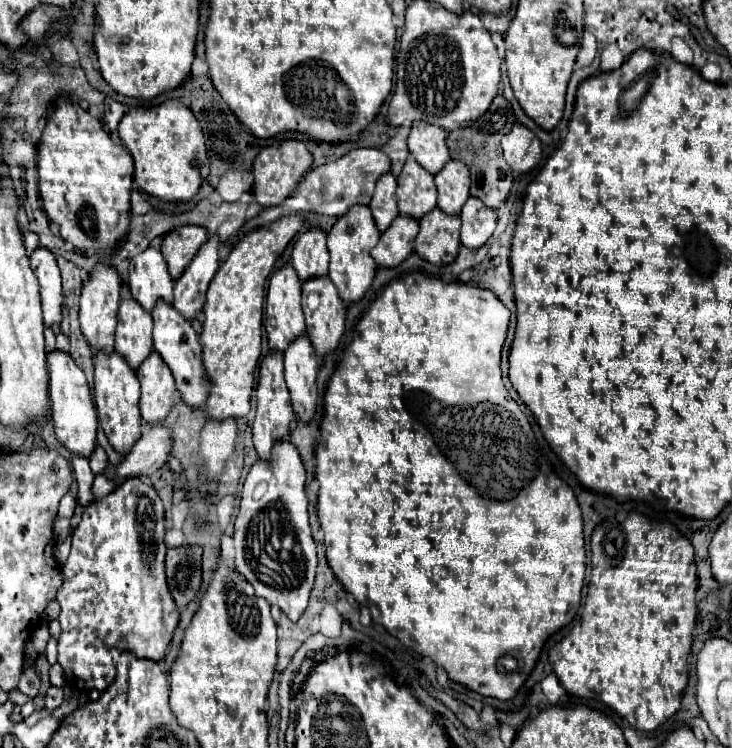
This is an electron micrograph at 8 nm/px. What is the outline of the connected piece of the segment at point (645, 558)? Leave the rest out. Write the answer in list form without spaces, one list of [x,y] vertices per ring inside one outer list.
[[[630,512],[622,524],[602,522],[590,536],[592,576],[580,622],[550,652],[550,664],[568,694],[602,700],[614,708],[632,728],[652,732],[680,706],[680,694],[688,682],[688,654],[696,624],[698,574],[694,548],[672,526],[658,526],[640,512]]]

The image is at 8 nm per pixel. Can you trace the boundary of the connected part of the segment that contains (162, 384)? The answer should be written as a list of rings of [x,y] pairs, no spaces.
[[[152,350],[152,356],[148,356],[144,364],[140,364],[136,376],[142,386],[140,394],[142,420],[148,424],[164,420],[172,406],[172,392],[176,390],[170,368],[160,360],[160,354]]]

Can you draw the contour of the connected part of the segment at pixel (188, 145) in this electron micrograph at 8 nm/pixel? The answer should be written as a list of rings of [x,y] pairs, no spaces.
[[[170,98],[170,100],[166,100],[158,106],[152,106],[152,108],[134,108],[134,110],[130,110],[120,120],[118,134],[120,134],[122,146],[126,146],[128,152],[132,154],[132,158],[134,158],[134,184],[140,190],[144,190],[152,196],[158,196],[158,198],[168,200],[168,202],[190,200],[196,194],[196,190],[200,188],[200,184],[206,180],[208,172],[210,172],[202,128],[198,124],[198,120],[194,118],[192,110],[176,98]]]

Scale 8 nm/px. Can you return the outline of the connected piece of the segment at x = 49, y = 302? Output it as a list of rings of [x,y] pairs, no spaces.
[[[36,248],[30,254],[30,266],[40,280],[40,296],[42,296],[42,310],[44,322],[48,326],[60,324],[62,316],[62,278],[56,264],[56,256],[48,252],[48,248]]]

